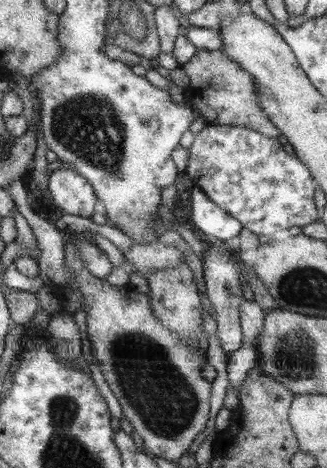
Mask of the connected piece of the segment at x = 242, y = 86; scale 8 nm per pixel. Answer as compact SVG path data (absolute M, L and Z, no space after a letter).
M197 50L196 54L181 66L187 77L189 86L184 89L185 103L192 104L201 110L208 125L225 125L251 128L252 131L277 139L279 129L260 109L257 89L249 72L243 70L237 62L231 60L221 50Z

